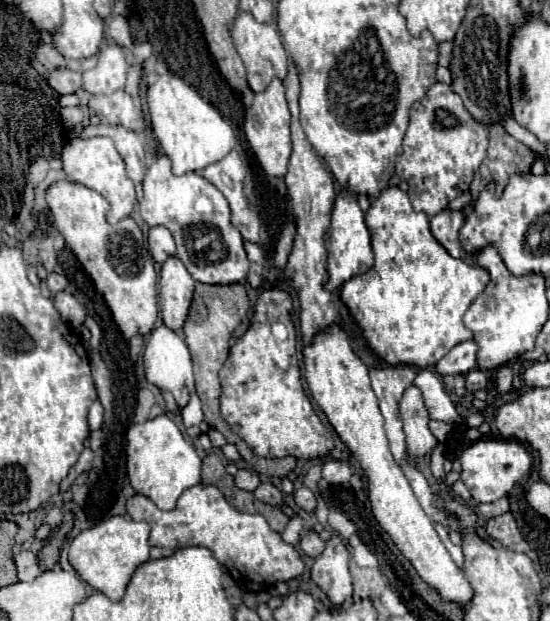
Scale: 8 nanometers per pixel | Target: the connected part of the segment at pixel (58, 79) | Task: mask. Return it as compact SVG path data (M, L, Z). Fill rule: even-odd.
M58 69L50 73L48 79L50 87L54 91L58 91L60 95L72 95L72 93L80 93L82 89L82 73L78 71L68 71L68 69Z

